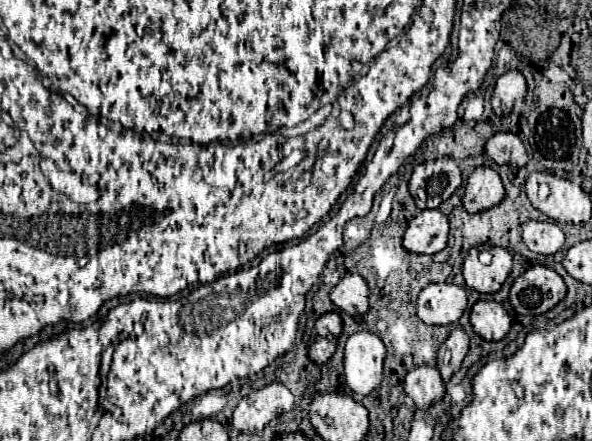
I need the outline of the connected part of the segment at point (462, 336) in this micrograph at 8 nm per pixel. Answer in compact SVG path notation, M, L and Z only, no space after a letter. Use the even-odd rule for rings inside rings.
M456 326L456 328L450 332L448 340L444 342L444 348L452 354L450 368L452 368L454 372L458 372L460 366L462 366L462 360L466 358L466 352L468 352L468 336L466 336L466 332L464 332L460 326Z

